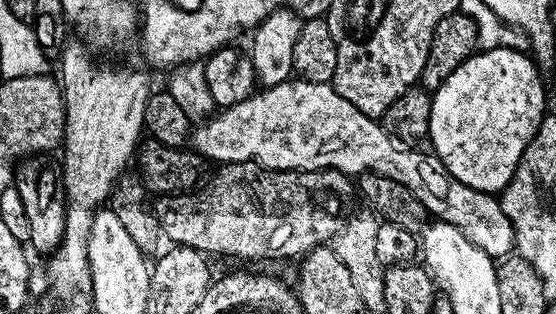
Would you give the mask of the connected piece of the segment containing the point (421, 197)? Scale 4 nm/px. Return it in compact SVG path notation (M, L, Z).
M293 77L274 87L258 90L248 99L206 118L198 127L201 128L198 131L196 128L191 135L192 150L205 156L206 160L213 162L214 159L214 164L254 162L261 167L270 167L272 171L331 170L342 171L350 177L360 177L367 171L373 171L376 175L391 177L391 181L399 181L399 185L407 188L434 220L455 225L455 229L459 229L472 243L479 245L483 253L505 257L514 250L512 222L500 208L496 194L463 185L463 181L450 173L438 155L428 150L417 151L421 149L393 138L374 116L359 113L359 109L355 109L355 105L351 105L347 97L339 97L332 83L312 83Z

